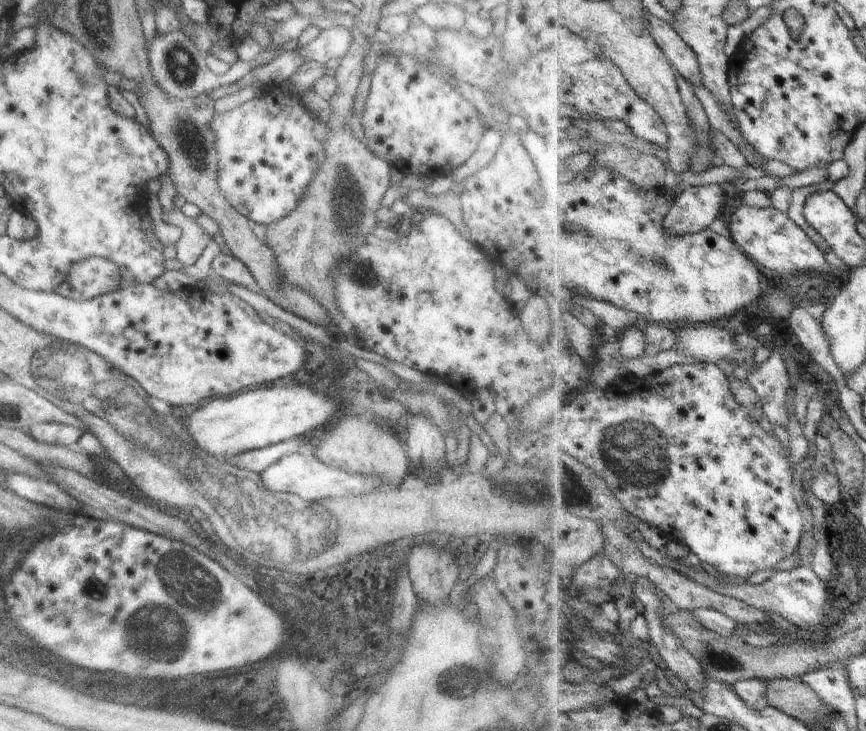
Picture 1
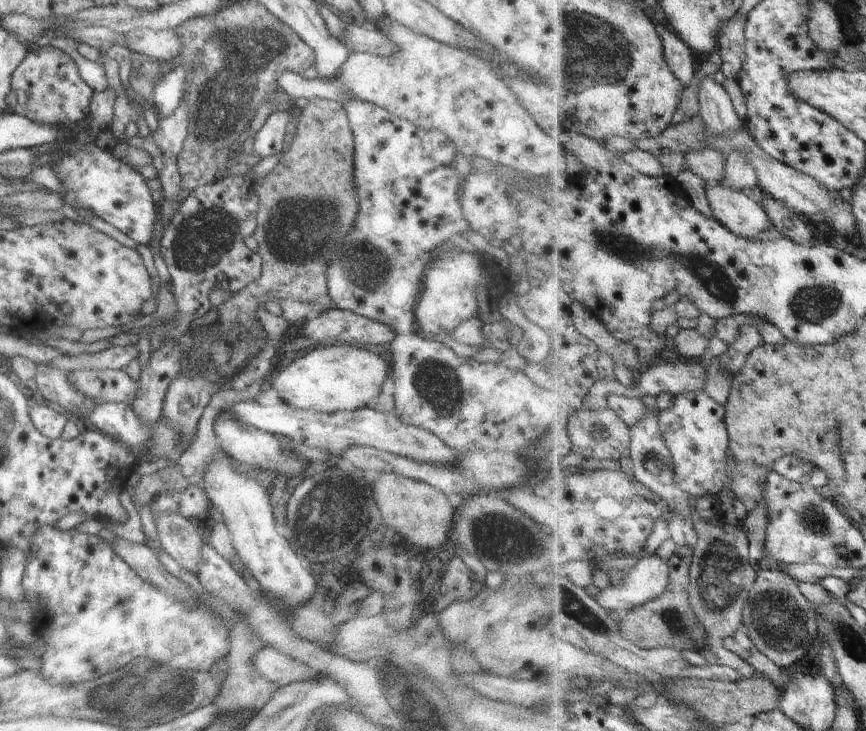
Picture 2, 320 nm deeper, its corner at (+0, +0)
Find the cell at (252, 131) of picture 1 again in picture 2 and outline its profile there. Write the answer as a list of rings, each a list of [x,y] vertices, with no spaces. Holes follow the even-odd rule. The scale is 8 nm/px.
[[[273,112],[267,116],[265,122],[252,138],[252,154],[258,156],[260,160],[265,157],[282,154],[282,145],[288,112]]]

